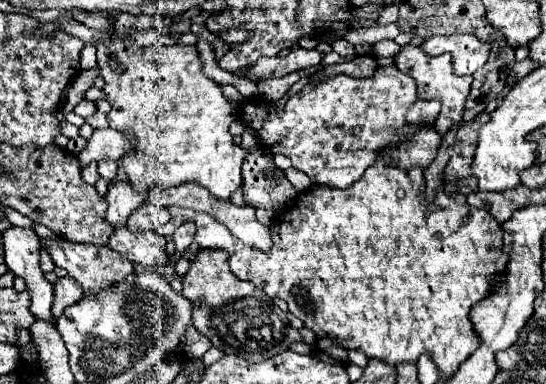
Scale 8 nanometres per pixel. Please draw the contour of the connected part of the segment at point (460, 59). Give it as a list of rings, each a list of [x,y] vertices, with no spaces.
[[[442,35],[428,37],[422,43],[422,49],[428,55],[450,53],[454,61],[454,71],[458,75],[472,75],[476,69],[484,67],[490,55],[490,43],[480,41],[474,35]]]

